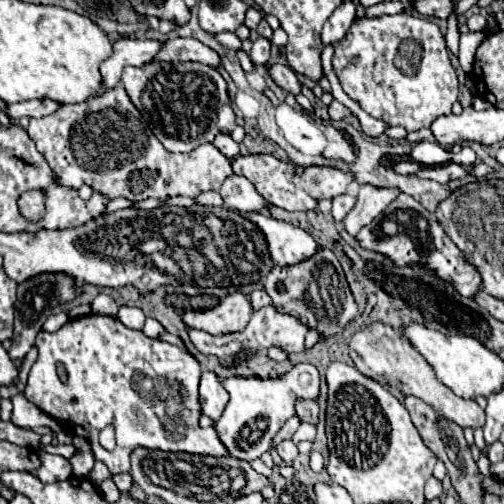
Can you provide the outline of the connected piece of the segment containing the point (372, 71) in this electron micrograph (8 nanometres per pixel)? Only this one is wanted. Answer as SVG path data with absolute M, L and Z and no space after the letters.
M412 13L360 17L346 31L344 39L340 39L334 47L336 53L332 65L342 83L342 89L374 119L382 119L390 125L402 125L406 127L406 131L416 131L422 127L430 127L442 115L450 115L450 109L458 97L458 79L448 57L444 35L440 33L436 23Z

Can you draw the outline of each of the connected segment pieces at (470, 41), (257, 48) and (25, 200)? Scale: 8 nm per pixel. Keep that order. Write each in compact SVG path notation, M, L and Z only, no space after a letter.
M467 32L460 35L458 59L460 59L460 65L462 65L462 69L464 69L466 75L472 73L472 63L474 63L476 47L478 47L484 39L485 34L483 32Z
M260 37L250 51L250 59L254 65L266 65L270 59L270 39Z
M28 191L20 197L20 213L26 219L40 219L40 215L44 215L44 195L40 195L40 191Z

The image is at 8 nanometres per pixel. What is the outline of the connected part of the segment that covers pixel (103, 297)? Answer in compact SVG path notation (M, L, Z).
M98 293L92 301L92 313L98 313L98 315L110 315L110 317L116 317L118 313L118 305L116 301L106 295L106 293Z

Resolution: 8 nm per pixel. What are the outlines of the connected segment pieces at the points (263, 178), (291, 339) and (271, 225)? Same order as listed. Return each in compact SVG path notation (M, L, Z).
M240 155L232 161L232 169L236 175L244 175L268 203L282 207L286 211L316 209L322 197L332 199L336 195L342 195L346 191L346 185L352 181L350 173L332 167L308 167L302 175L298 175L294 171L294 163L278 161L272 155L246 155L246 157Z
M272 303L268 307L262 307L258 311L252 313L252 319L248 323L246 329L238 331L238 333L224 333L224 335L212 335L212 333L206 333L206 331L198 331L198 329L192 329L188 327L188 337L190 341L194 343L194 347L204 353L204 355L216 355L220 359L224 359L224 355L234 355L234 353L240 353L240 351L250 351L250 353L258 353L262 349L268 349L272 345L292 353L292 351L302 351L304 349L304 335L306 335L308 327L296 317L296 315L290 315L290 313L282 313L278 311Z
M258 211L242 213L242 217L252 221L258 227L258 231L266 237L268 255L276 265L294 265L318 251L318 243L302 227L296 227L292 223L274 219Z

